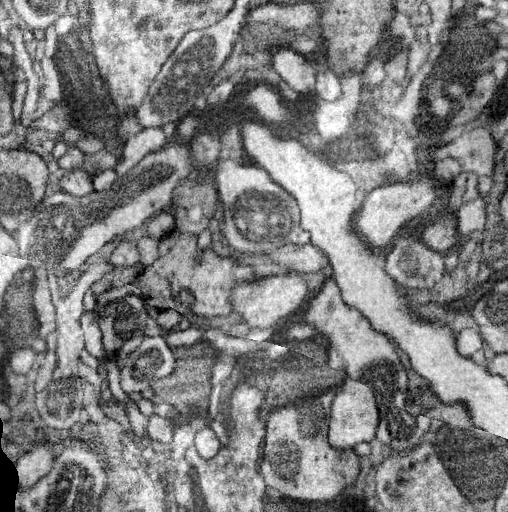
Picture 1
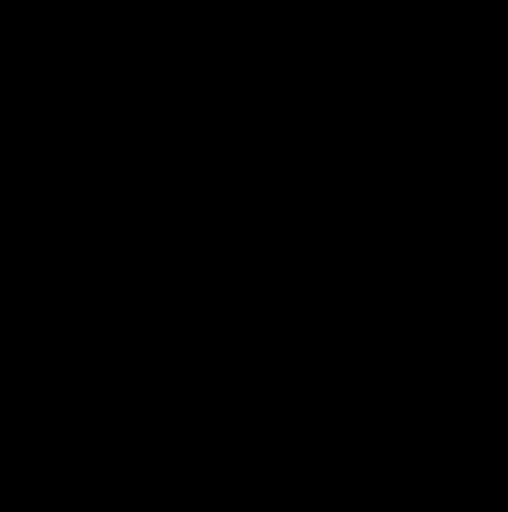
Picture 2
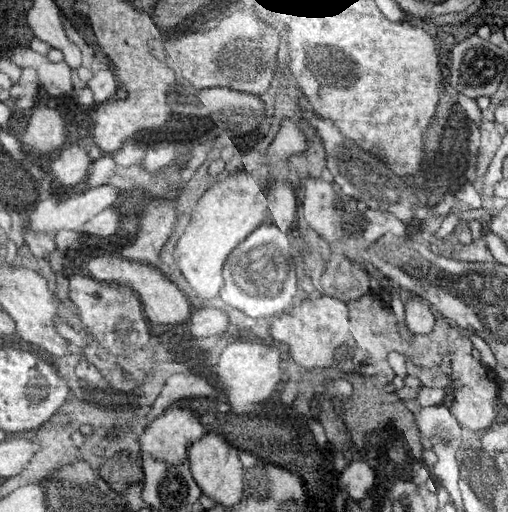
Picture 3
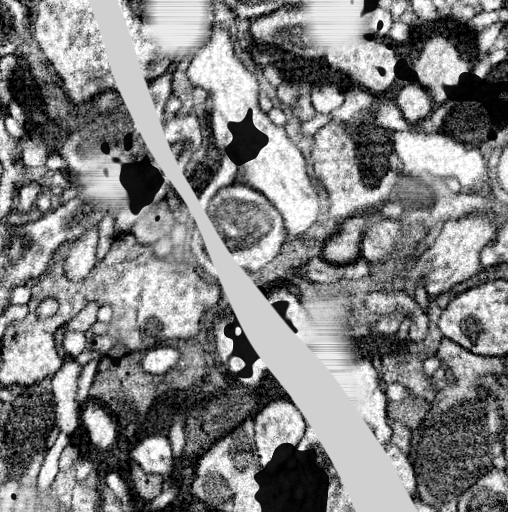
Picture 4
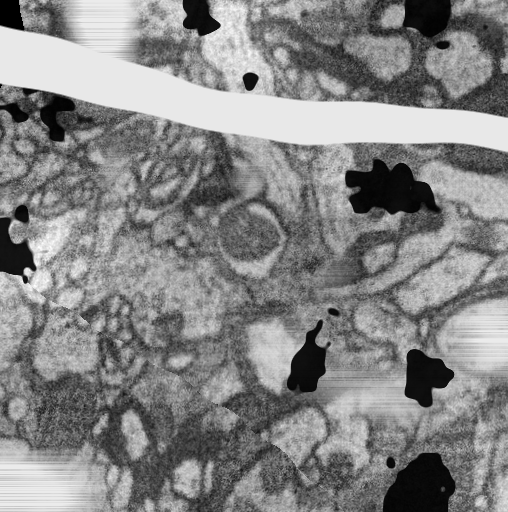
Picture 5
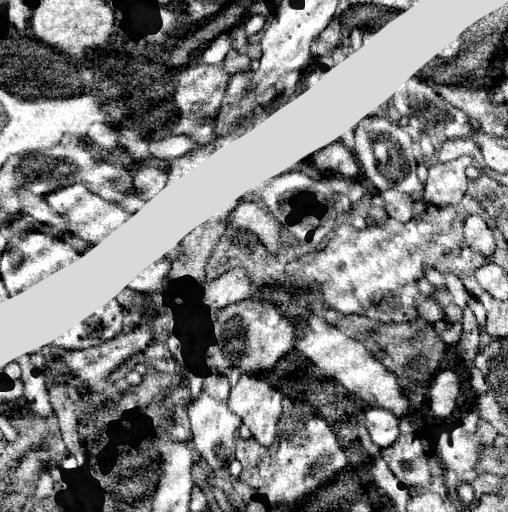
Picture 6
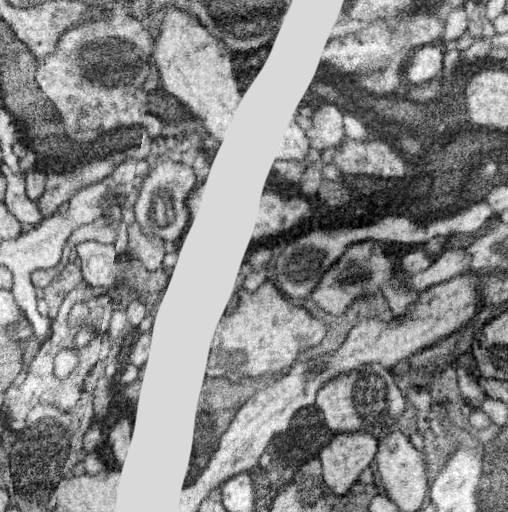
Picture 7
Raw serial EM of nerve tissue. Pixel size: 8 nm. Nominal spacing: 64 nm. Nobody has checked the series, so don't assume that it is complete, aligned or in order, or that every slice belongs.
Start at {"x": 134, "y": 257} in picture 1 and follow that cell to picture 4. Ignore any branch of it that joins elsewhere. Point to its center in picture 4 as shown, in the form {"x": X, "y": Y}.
{"x": 82, "y": 260}

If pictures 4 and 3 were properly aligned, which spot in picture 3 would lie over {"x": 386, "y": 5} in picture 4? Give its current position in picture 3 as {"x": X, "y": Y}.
{"x": 98, "y": 68}

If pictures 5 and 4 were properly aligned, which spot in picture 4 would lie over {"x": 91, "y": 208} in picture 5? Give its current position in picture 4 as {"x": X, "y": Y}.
{"x": 64, "y": 220}

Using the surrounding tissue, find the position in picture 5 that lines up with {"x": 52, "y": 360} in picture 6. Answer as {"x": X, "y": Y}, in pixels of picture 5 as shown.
{"x": 505, "y": 383}

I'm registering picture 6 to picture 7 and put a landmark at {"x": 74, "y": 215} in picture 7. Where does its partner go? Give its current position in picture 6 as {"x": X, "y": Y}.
{"x": 466, "y": 128}

